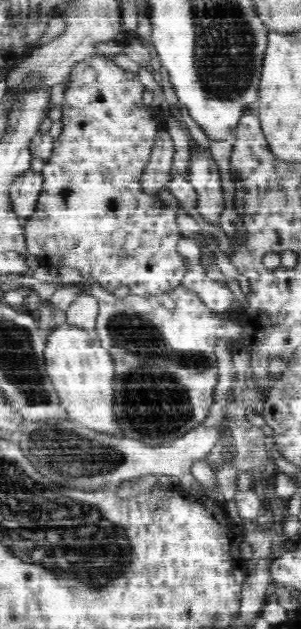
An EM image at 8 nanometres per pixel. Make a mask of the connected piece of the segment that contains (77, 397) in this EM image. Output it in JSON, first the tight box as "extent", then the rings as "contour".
{"extent":[44,325,127,440],"contour":[[[69,325],[58,326],[46,340],[44,357],[58,402],[67,418],[95,432],[111,434],[120,440],[127,438],[115,414],[116,364],[94,332]]]}

